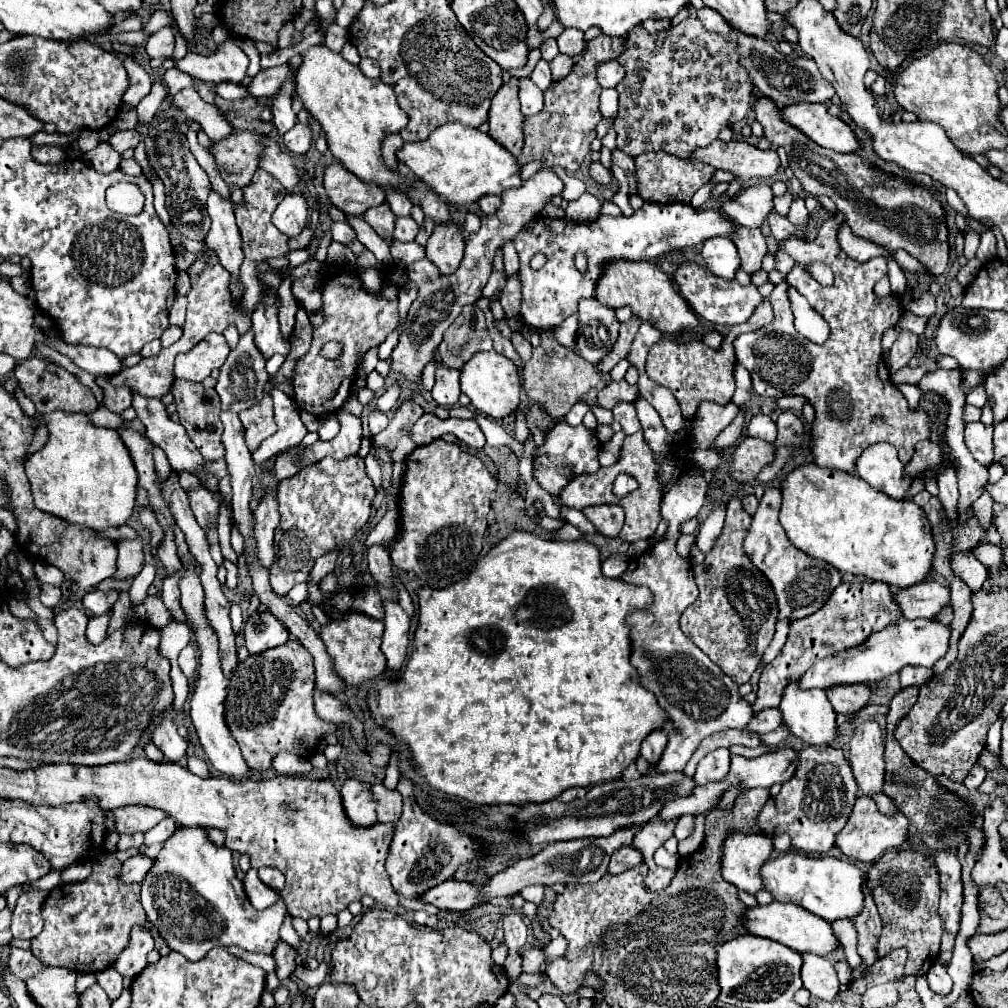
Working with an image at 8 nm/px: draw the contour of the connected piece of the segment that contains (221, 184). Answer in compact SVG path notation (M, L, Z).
M199 142L199 147L192 147L190 145L190 150L199 165L206 171L209 176L212 189L218 191L222 197L226 197L226 199L230 199L230 192L228 185L222 179L220 170L215 162L213 155L208 151L209 149L203 147Z

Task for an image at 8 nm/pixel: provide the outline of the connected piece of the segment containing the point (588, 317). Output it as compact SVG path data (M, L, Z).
M596 297L582 299L580 307L580 327L578 327L578 345L576 351L590 363L600 363L614 347L618 339L620 321L612 307L600 303Z

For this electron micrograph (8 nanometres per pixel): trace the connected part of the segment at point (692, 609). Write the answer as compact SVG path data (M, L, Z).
M708 485L706 495L714 505L724 505L728 515L718 543L706 555L704 563L694 567L700 597L682 613L680 629L714 663L720 663L722 671L726 671L738 685L742 685L750 681L766 647L772 641L774 625L778 621L778 603L770 581L752 565L742 547L750 531L752 515L744 511L736 495L728 495L718 485Z

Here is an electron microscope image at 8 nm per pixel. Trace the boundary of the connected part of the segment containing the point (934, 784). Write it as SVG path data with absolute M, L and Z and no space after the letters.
M908 687L908 689L902 689L890 703L888 733L886 733L886 791L884 793L896 799L896 805L910 819L910 823L912 823L912 827L916 831L924 831L928 835L936 835L938 839L944 839L948 833L962 831L968 851L974 853L974 855L980 855L982 849L984 849L986 837L984 837L984 829L976 827L976 815L974 815L972 807L968 805L968 801L964 797L944 789L938 783L938 779L934 775L930 775L928 771L924 771L918 763L914 763L904 753L900 743L894 739L894 731L898 727L898 721L916 703L916 697L918 697L918 687Z

